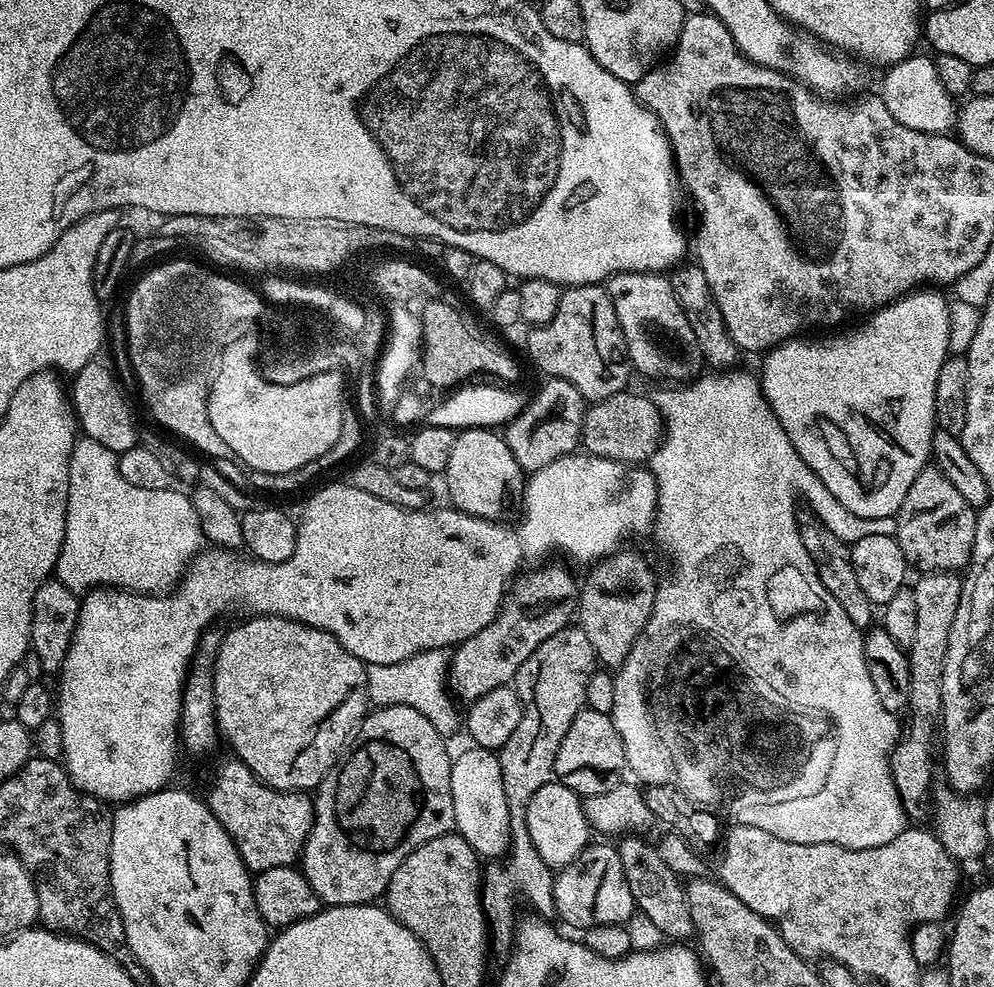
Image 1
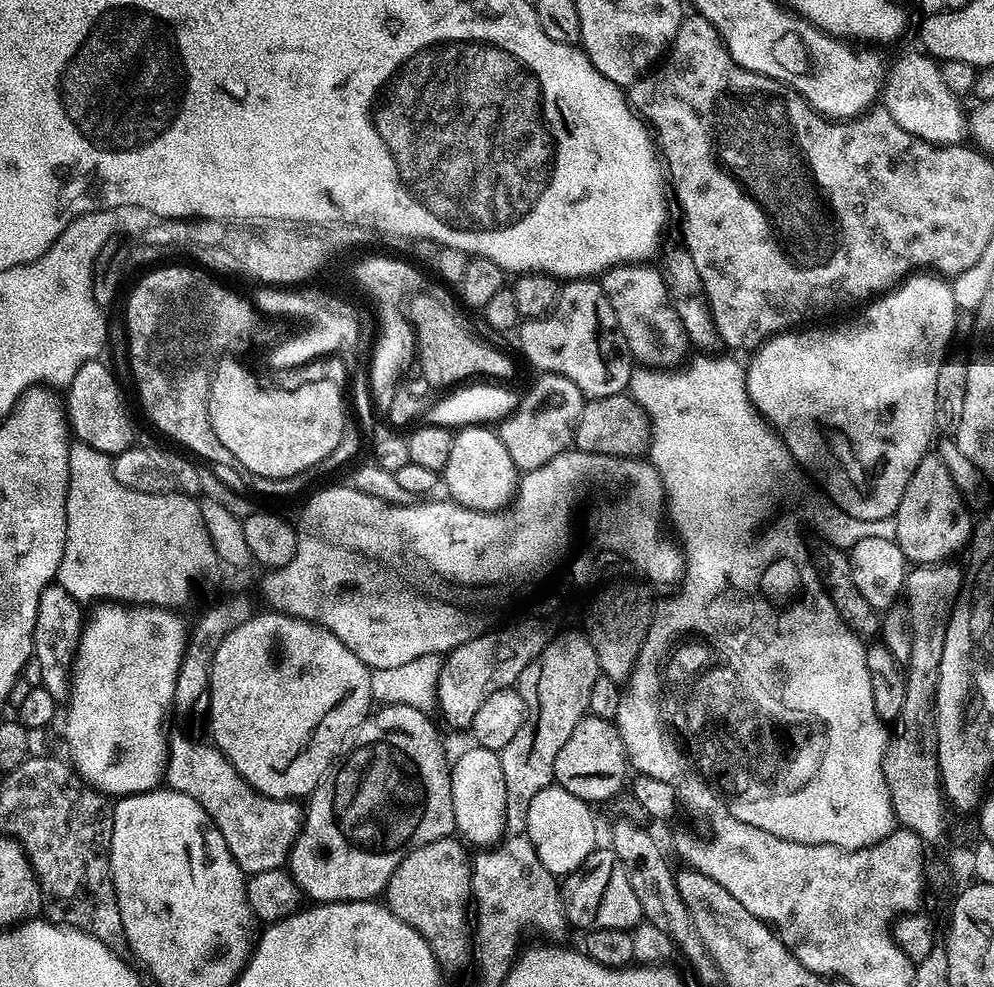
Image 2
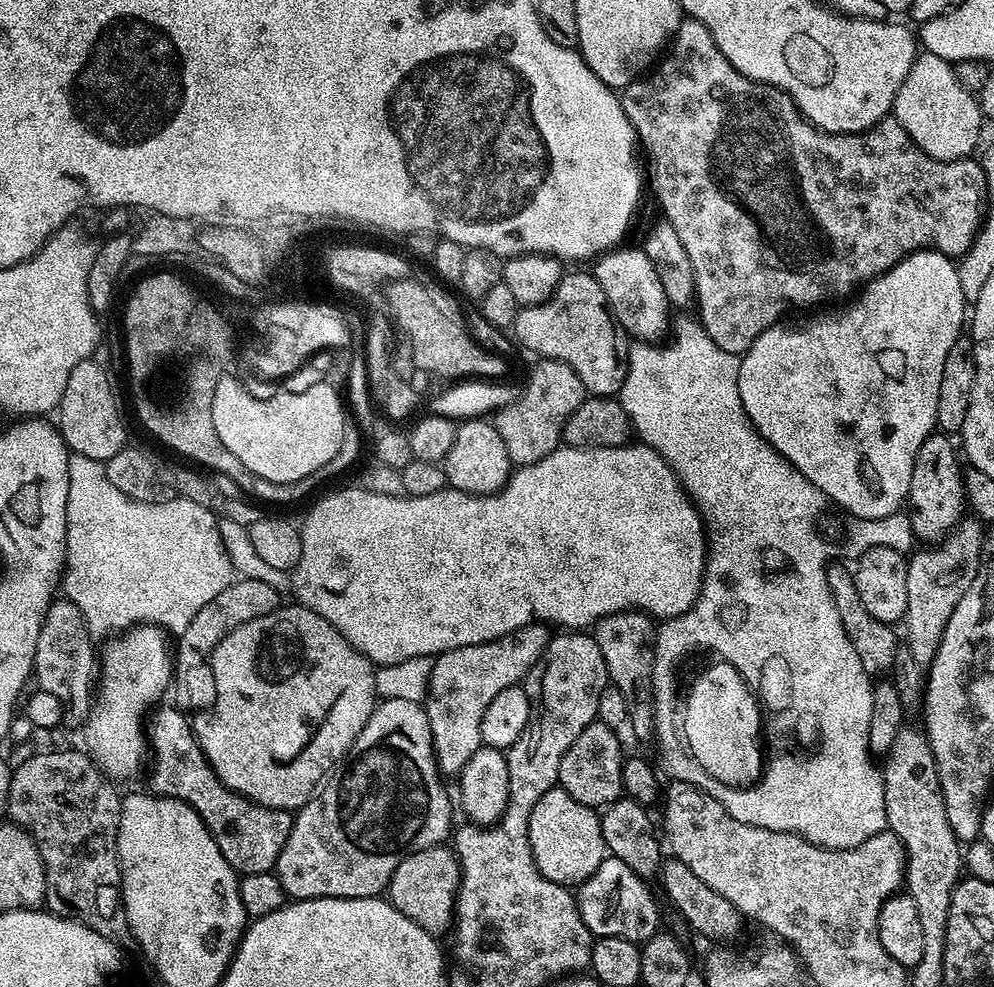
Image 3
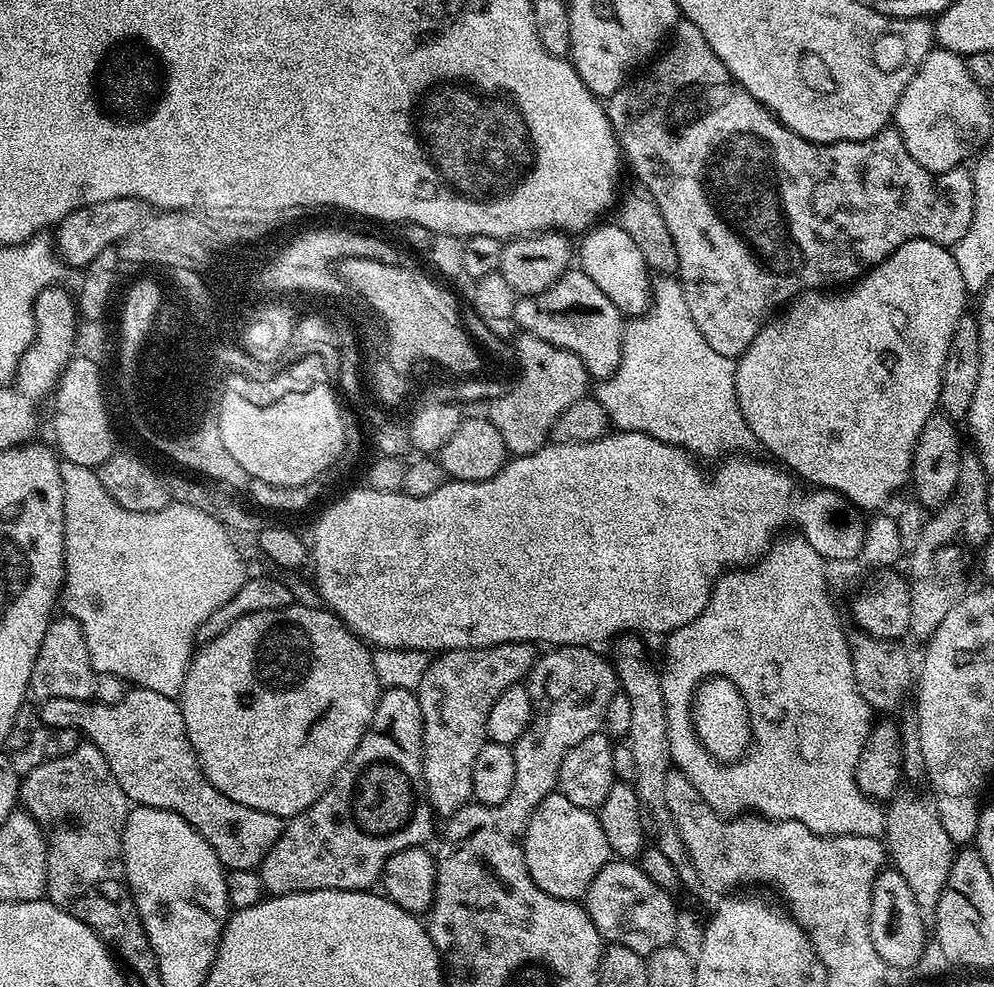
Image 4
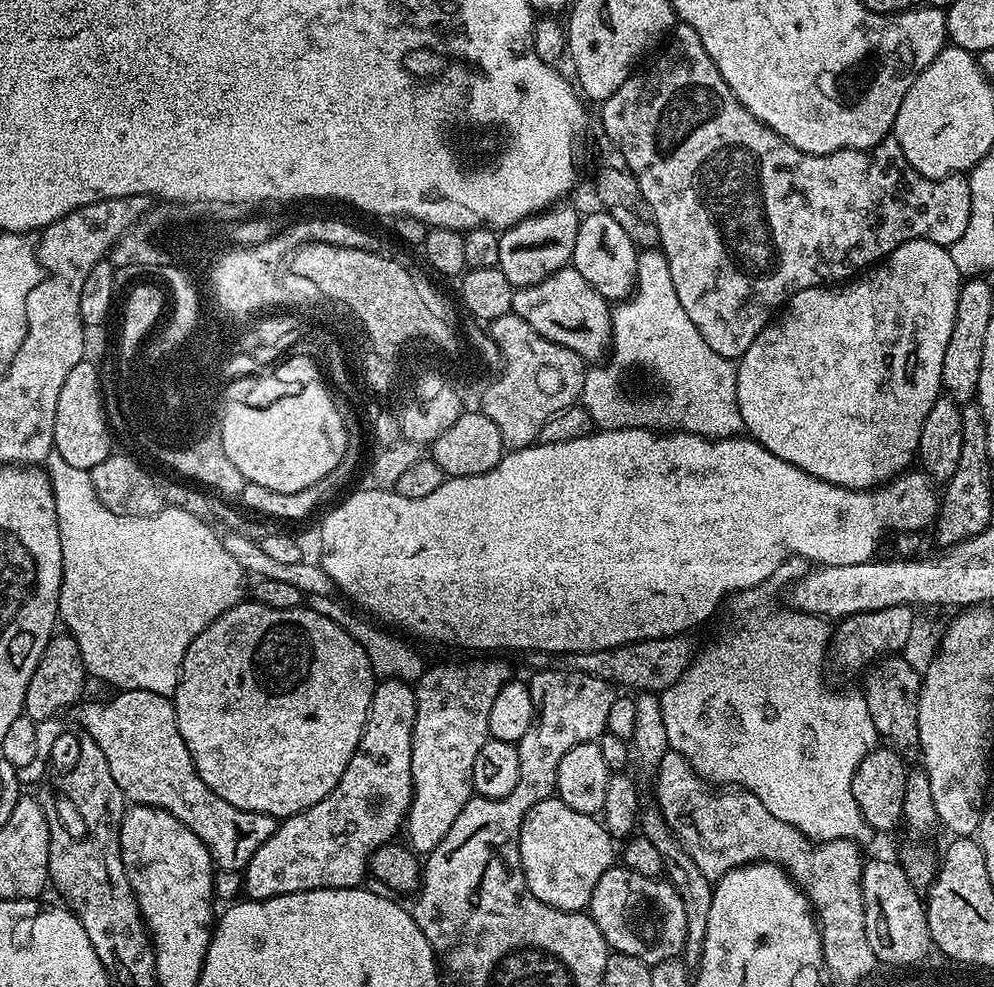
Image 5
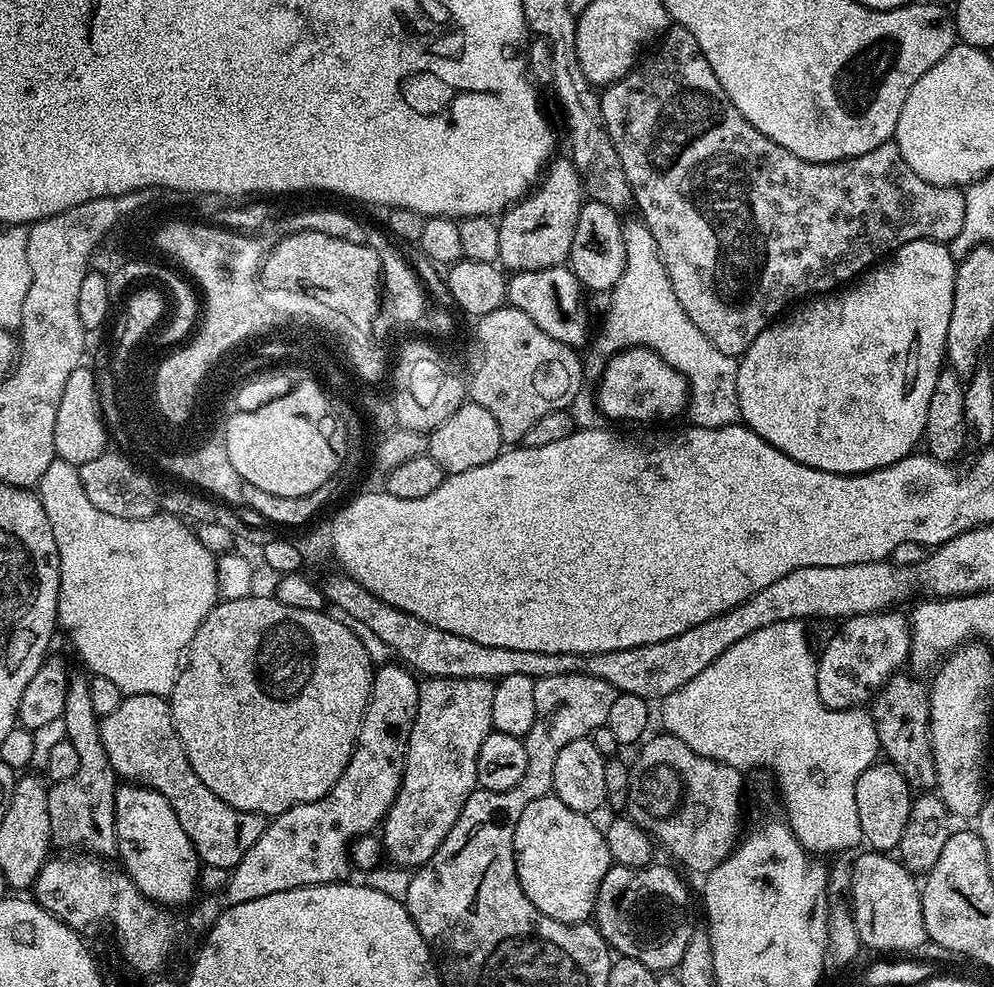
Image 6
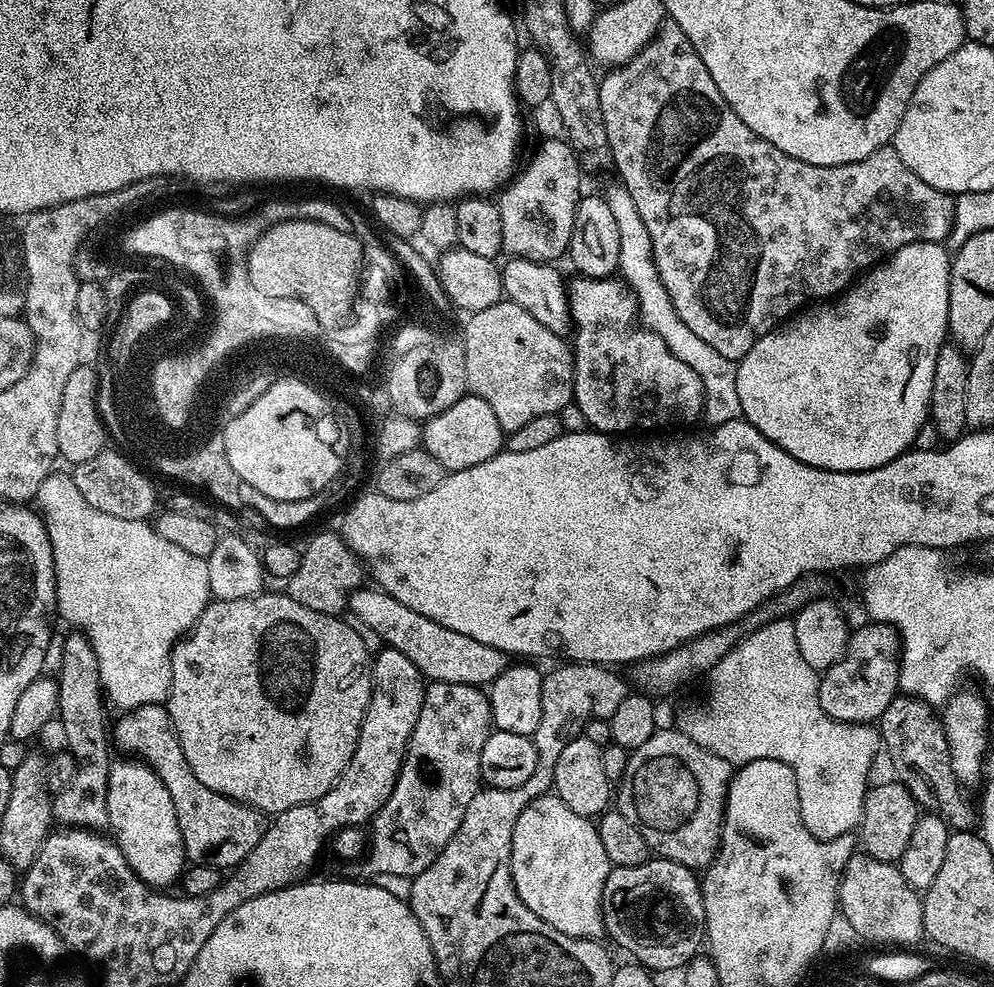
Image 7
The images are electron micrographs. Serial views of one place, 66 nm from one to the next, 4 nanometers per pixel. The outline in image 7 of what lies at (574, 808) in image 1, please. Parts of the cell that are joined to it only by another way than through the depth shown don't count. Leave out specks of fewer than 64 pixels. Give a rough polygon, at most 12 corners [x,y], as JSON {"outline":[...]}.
{"outline":[[555,794],[514,822],[518,898],[570,938],[605,935],[613,867]]}

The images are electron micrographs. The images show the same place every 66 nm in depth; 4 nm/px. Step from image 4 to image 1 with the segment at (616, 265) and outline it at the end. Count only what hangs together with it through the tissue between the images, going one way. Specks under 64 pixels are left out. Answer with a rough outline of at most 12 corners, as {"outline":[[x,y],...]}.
{"outline":[[667,275],[606,287],[637,373],[687,382],[694,330]]}

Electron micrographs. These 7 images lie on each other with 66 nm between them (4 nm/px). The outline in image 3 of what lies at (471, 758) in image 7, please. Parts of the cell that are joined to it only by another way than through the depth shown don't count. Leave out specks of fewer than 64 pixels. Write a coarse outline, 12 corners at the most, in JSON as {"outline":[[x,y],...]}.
{"outline":[[547,627],[435,657],[428,695],[441,777],[482,746],[482,714],[542,658]]}

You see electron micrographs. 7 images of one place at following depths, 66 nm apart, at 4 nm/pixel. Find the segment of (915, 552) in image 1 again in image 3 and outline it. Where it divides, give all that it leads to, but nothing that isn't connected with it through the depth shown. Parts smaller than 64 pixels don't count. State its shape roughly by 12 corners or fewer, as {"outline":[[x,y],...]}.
{"outline":[[944,434],[914,458],[915,539],[943,540],[966,512],[962,460]]}

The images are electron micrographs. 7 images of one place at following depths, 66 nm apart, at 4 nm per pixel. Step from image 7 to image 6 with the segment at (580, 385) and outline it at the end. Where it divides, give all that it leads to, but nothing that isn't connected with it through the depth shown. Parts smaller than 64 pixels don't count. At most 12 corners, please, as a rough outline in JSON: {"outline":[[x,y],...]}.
{"outline":[[654,350],[612,354],[594,388],[601,417],[672,420],[688,380]]}

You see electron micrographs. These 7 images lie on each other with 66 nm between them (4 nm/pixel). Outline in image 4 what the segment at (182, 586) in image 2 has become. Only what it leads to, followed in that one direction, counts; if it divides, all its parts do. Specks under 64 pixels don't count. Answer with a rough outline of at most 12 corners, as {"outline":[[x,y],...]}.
{"outline":[[64,460],[62,608],[93,673],[179,697],[246,579],[194,506]]}

